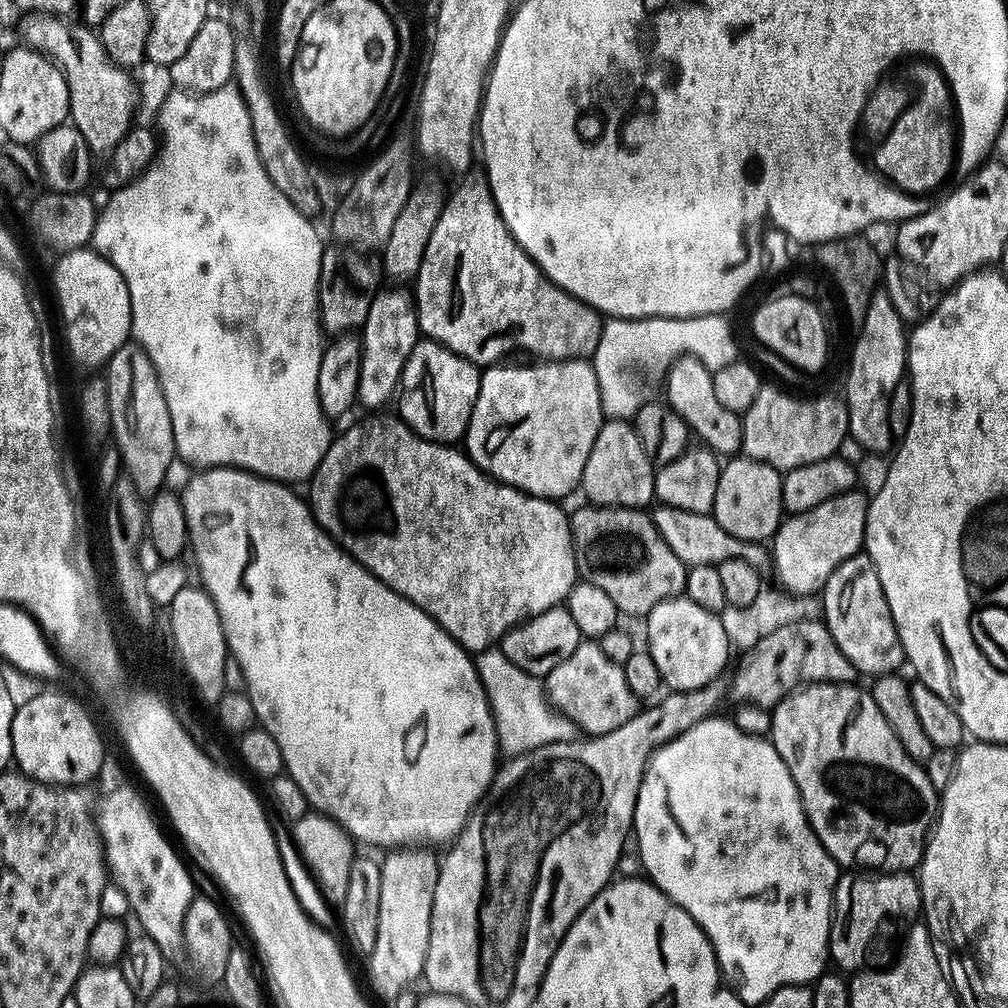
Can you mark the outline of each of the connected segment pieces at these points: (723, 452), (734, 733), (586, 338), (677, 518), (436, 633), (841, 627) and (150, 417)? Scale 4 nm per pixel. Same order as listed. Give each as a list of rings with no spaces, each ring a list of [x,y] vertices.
[[[676,366],[669,371],[666,377],[668,384],[667,403],[688,423],[689,429],[694,433],[697,441],[703,442],[711,448],[720,458],[731,458],[743,449],[742,430],[744,422],[741,413],[726,410],[722,402],[714,394],[714,382],[712,373],[707,368],[691,366],[692,368],[680,368]]]
[[[713,714],[666,742],[649,758],[644,777],[638,786],[632,832],[634,844],[636,840],[635,851],[644,867],[643,875],[651,880],[654,886],[658,886],[658,890],[662,890],[666,898],[682,906],[682,910],[686,910],[686,914],[690,914],[694,922],[698,922],[698,926],[704,931],[714,950],[723,983],[733,989],[736,997],[746,1006],[758,1006],[779,988],[791,984],[808,986],[824,975],[830,964],[828,943],[832,925],[832,903],[836,897],[836,883],[840,881],[842,868],[814,834],[808,815],[804,812],[804,803],[798,786],[786,762],[782,762],[778,750],[772,745],[771,739],[754,734],[742,734],[742,730],[738,730],[732,719],[724,717],[723,720],[720,714]]]
[[[477,174],[477,176],[472,175],[465,175],[461,179],[465,180],[453,192],[449,191],[447,193],[444,209],[438,218],[438,226],[434,226],[434,234],[430,234],[430,243],[426,245],[426,254],[422,254],[422,266],[418,270],[414,281],[416,313],[418,314],[418,326],[421,333],[427,339],[446,346],[454,354],[466,358],[471,364],[477,366],[495,365],[497,362],[511,357],[508,356],[511,352],[533,352],[536,355],[533,357],[539,358],[544,362],[549,360],[588,360],[598,346],[598,338],[602,338],[605,321],[600,313],[595,312],[590,306],[586,306],[586,302],[566,294],[564,288],[559,288],[557,284],[550,282],[550,278],[546,278],[546,274],[538,267],[536,261],[530,258],[530,254],[526,254],[526,250],[522,250],[522,246],[518,246],[518,242],[510,234],[510,230],[494,202],[494,194],[490,190],[487,179],[480,174]]]
[[[660,504],[651,509],[650,515],[658,534],[662,534],[662,542],[678,554],[685,566],[718,565],[730,558],[742,558],[742,562],[750,562],[750,566],[764,570],[770,564],[770,552],[763,543],[755,540],[739,540],[734,534],[726,534],[722,526],[707,512],[694,510],[678,510],[669,504]]]
[[[206,468],[197,471],[185,486],[180,501],[186,514],[186,526],[191,547],[196,547],[196,564],[200,567],[200,580],[205,592],[218,606],[218,618],[222,618],[224,637],[231,659],[242,666],[246,674],[246,695],[252,699],[254,714],[259,727],[265,728],[278,742],[282,750],[284,772],[298,782],[309,805],[322,816],[330,817],[342,825],[353,841],[373,844],[383,850],[400,850],[405,846],[447,845],[460,835],[460,831],[472,817],[472,811],[488,792],[496,776],[502,753],[496,739],[496,723],[482,686],[482,678],[476,673],[476,661],[430,614],[426,614],[414,602],[400,596],[386,586],[370,570],[363,568],[349,552],[337,544],[330,533],[320,527],[312,514],[309,501],[291,492],[287,483],[267,480],[242,468]]]
[[[867,554],[846,558],[846,562],[830,574],[822,599],[822,619],[828,625],[834,642],[838,642],[838,650],[850,658],[857,673],[864,675],[865,672],[868,678],[887,676],[895,673],[899,664],[905,663],[890,605],[886,603],[886,594],[882,594],[882,582],[878,582],[878,570],[874,570],[874,562]]]
[[[127,342],[110,357],[106,371],[112,436],[123,456],[123,467],[139,492],[155,494],[165,487],[164,479],[172,468],[172,460],[177,459],[177,454],[174,426],[170,422],[170,410],[166,408],[166,398],[156,376],[154,362],[141,344]]]

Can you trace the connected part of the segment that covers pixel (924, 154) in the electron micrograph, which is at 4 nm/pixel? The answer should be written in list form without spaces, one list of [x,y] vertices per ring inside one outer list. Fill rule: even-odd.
[[[916,68],[916,78],[920,82],[920,100],[912,110],[902,108],[906,98],[904,94],[886,92],[884,84],[878,84],[876,96],[864,99],[863,121],[870,124],[874,120],[884,120],[884,148],[880,148],[880,168],[884,164],[900,164],[904,160],[904,168],[884,168],[884,172],[892,172],[888,176],[888,185],[891,189],[904,188],[903,195],[913,192],[910,198],[922,198],[931,188],[936,188],[948,174],[954,158],[954,122],[952,110],[948,104],[948,94],[944,90],[942,80],[938,74],[928,68]],[[904,152],[904,156],[900,156]]]

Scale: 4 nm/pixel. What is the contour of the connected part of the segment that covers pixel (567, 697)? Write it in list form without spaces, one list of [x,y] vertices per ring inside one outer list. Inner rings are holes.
[[[592,638],[581,639],[578,650],[574,650],[566,662],[554,666],[554,670],[543,677],[543,682],[544,692],[552,707],[570,718],[570,722],[574,722],[577,729],[589,737],[618,730],[618,726],[622,726],[638,711],[638,701],[630,686],[626,686],[624,665],[610,662],[610,658],[602,654],[599,643]]]

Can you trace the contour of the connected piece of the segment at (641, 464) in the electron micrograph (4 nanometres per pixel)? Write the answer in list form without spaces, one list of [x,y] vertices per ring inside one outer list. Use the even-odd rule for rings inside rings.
[[[605,419],[598,430],[598,438],[594,438],[590,458],[586,458],[586,470],[582,470],[580,488],[588,495],[589,505],[601,508],[644,510],[653,503],[656,495],[656,468],[642,446],[642,438],[638,438],[635,427],[629,421]]]

